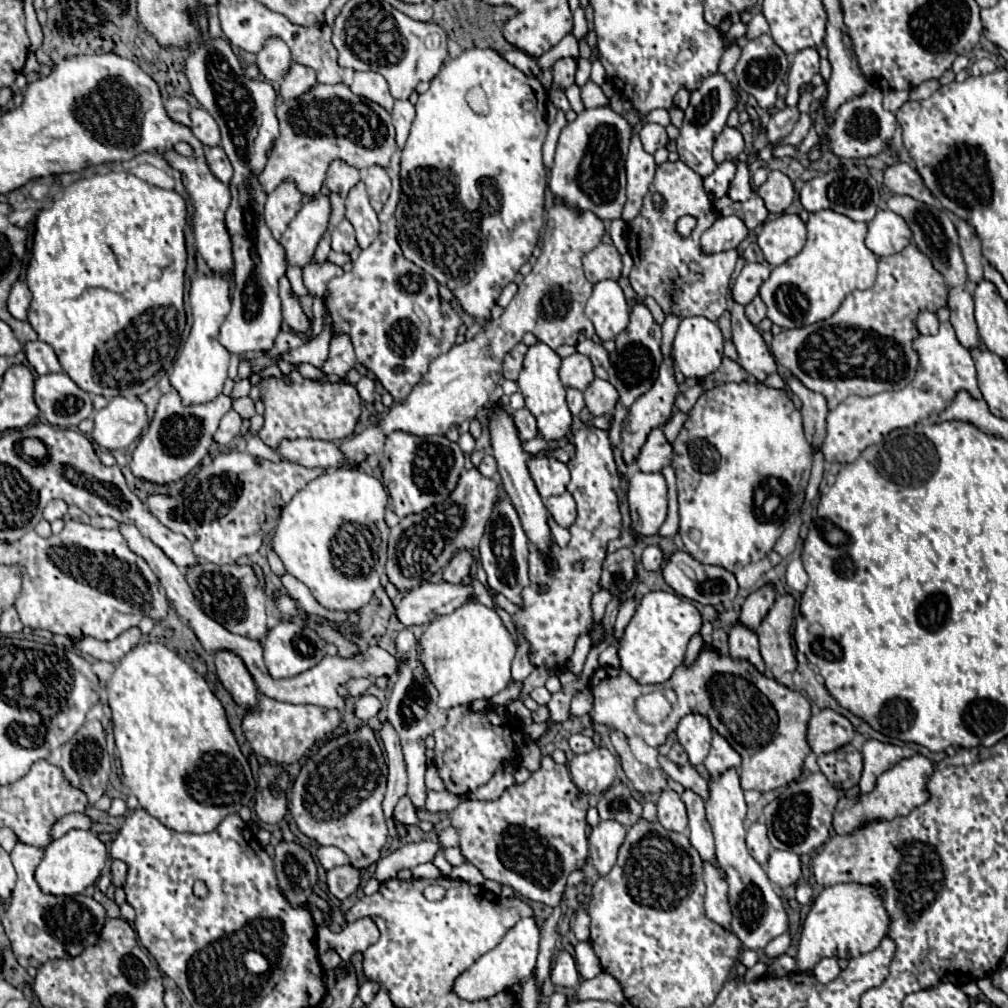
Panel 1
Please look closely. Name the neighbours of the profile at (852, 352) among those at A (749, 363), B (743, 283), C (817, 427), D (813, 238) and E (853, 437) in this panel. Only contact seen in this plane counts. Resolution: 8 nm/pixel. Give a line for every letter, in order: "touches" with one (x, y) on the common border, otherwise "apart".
A: touches (772, 355)
B: apart
C: touches (808, 388)
D: touches (841, 303)
E: touches (888, 390)

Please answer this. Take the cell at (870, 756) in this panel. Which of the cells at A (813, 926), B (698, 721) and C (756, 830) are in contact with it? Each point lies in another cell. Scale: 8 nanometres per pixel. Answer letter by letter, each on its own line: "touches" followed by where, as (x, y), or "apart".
A: apart
B: apart
C: apart

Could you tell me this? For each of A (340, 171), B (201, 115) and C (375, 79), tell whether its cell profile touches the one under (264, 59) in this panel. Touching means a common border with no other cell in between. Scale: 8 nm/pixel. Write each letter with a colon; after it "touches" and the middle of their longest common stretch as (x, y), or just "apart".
A: apart
B: apart
C: apart

